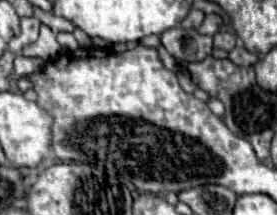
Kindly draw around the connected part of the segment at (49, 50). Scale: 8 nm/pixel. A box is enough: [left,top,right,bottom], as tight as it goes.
[23,29,61,61]

